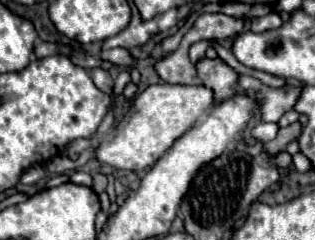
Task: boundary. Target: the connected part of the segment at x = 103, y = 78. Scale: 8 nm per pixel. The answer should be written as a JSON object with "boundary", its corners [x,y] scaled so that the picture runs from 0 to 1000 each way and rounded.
{"boundary":[[[321,279],[289,288],[283,313],[289,313],[295,346],[302,346],[327,388],[340,388],[340,396],[359,413],[359,329],[352,329],[352,313],[346,313],[333,288],[321,288]]]}

